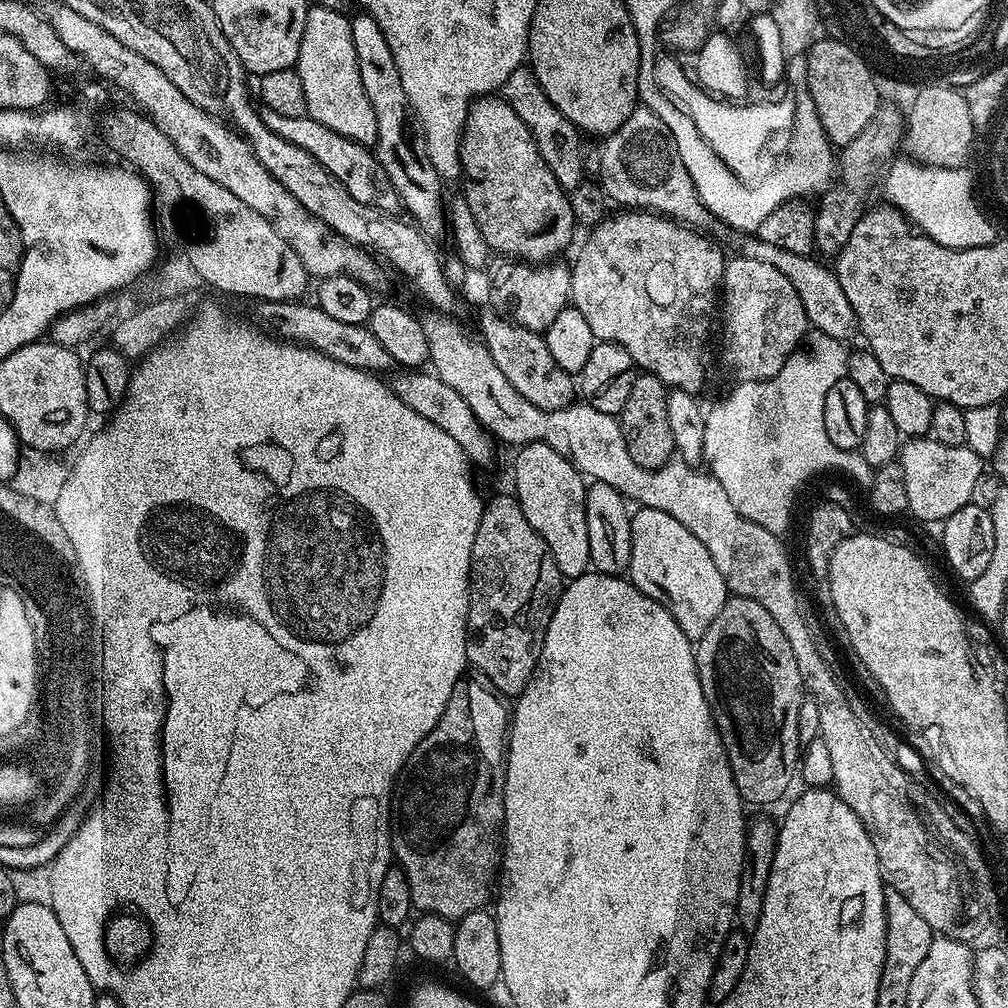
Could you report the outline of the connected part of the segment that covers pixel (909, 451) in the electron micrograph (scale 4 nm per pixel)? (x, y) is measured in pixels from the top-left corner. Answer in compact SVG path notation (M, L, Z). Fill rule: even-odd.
M912 438L901 447L898 463L906 480L908 512L920 520L943 522L962 506L973 503L980 484L982 457L965 445L944 445L933 438Z

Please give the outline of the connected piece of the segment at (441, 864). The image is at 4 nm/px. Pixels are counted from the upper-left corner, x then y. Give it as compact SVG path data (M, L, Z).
M461 682L456 685L450 694L450 702L446 702L446 710L442 710L442 718L438 718L434 730L430 730L430 734L426 734L426 738L422 738L422 742L418 742L418 746L412 751L410 758L404 764L404 769L396 779L395 788L392 789L392 807L390 809L392 854L395 863L404 869L405 876L409 880L412 907L421 913L441 916L453 922L471 912L481 911L487 905L484 903L488 899L488 903L493 899L494 885L498 880L498 869L502 864L504 769L506 767L506 737L510 731L510 712L507 707L504 709L505 701L491 687L480 684Z

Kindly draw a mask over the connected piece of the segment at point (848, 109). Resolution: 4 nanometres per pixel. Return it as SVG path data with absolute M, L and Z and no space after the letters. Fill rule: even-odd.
M839 44L812 45L806 53L808 57L808 89L814 100L814 110L826 130L828 140L833 146L843 146L854 142L866 126L870 126L875 92L872 81L863 64L853 56L850 49Z

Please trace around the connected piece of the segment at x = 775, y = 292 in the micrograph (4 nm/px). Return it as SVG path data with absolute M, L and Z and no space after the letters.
M734 256L725 263L722 281L722 362L736 376L736 380L746 381L768 380L799 349L810 325L805 307L798 297L790 280L777 267L758 259L746 259Z

